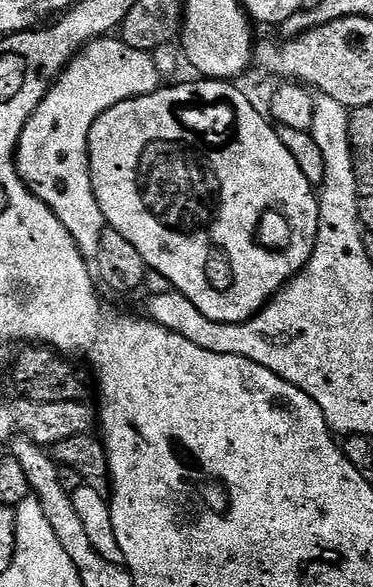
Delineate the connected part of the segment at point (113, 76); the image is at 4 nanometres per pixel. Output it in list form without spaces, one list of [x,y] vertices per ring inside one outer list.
[[[118,36],[96,38],[71,58],[20,136],[16,165],[23,182],[50,207],[87,256],[97,255],[104,229],[90,179],[88,143],[92,124],[101,111],[139,94],[156,92],[163,82],[147,51],[124,44]]]

